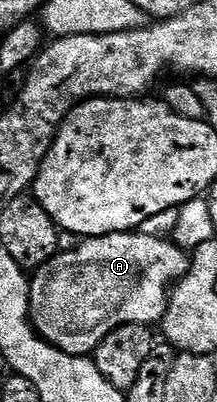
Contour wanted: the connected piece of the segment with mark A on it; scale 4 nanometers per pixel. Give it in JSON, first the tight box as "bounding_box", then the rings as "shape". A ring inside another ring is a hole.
{"bounding_box":[29,231,188,356],"shape":[[[121,231],[115,235],[95,235],[71,251],[59,250],[47,263],[29,276],[30,322],[44,342],[59,347],[69,355],[89,356],[108,337],[110,331],[129,323],[161,324],[170,292],[188,266],[187,252],[175,247],[169,238]]]}

